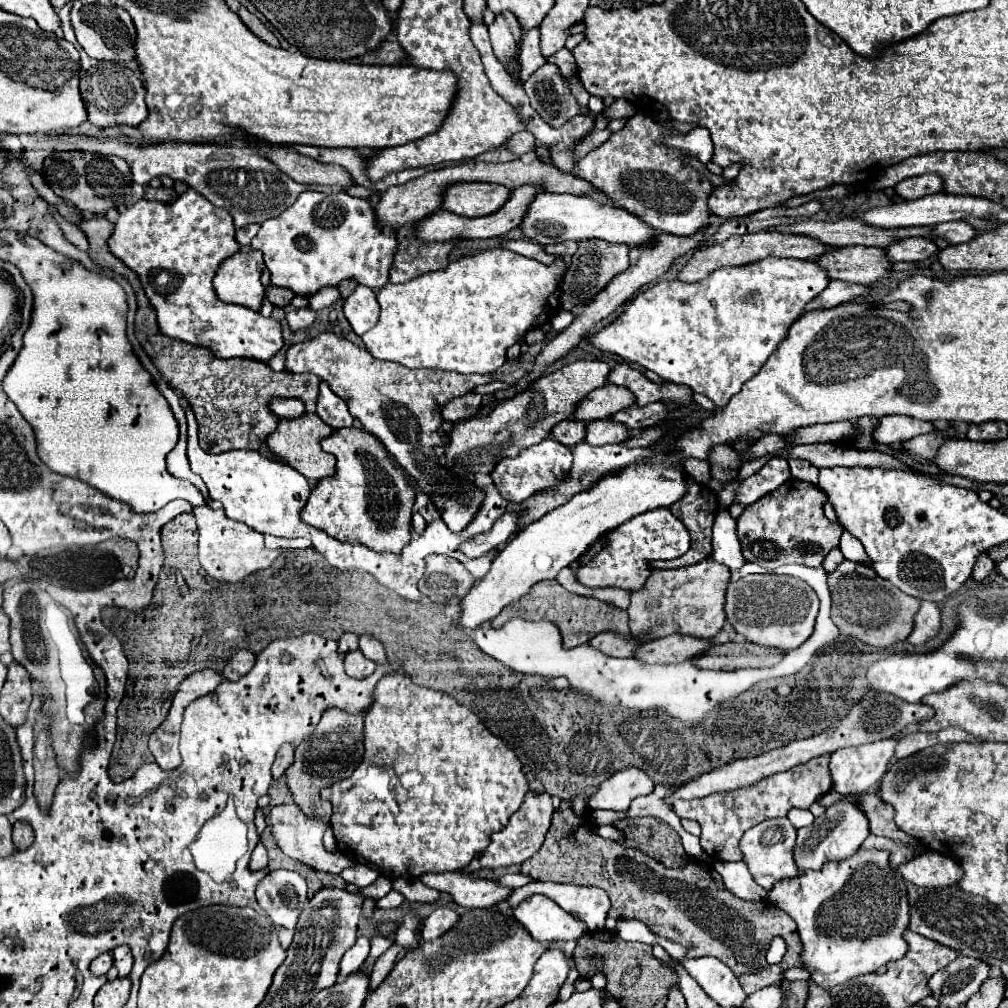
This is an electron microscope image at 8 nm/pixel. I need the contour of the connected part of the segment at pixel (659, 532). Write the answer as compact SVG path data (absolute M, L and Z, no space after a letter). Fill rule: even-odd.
M651 510L651 514L639 514L631 518L631 522L625 522L615 532L607 534L607 546L603 552L595 554L595 558L585 560L577 572L577 580L585 586L619 586L625 590L641 588L643 580L651 574L649 562L659 558L679 558L689 550L689 532L681 524L679 518L675 518L669 510ZM665 550L675 550L671 556L663 556Z

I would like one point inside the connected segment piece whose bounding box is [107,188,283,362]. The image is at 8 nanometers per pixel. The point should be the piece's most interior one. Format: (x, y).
(175, 249)

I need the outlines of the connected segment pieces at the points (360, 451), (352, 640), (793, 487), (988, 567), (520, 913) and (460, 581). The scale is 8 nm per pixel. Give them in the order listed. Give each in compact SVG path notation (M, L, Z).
M343 428L343 430L335 430L329 438L325 438L321 442L321 448L325 452L331 452L337 458L337 474L333 478L321 480L317 484L317 488L311 492L311 496L307 500L305 510L301 512L301 520L305 520L307 524L311 524L315 528L325 530L329 536L359 542L377 552L399 554L401 548L411 538L409 530L411 530L411 508L415 502L415 494L407 486L401 470L389 460L387 452L383 450L383 444L365 430Z
M345 632L341 638L339 638L339 654L347 654L351 650L357 650L357 634L353 632Z
M791 478L787 484L779 486L775 494L767 494L763 502L747 506L737 518L737 536L741 542L743 558L767 570L775 570L783 564L803 564L813 568L821 566L829 550L839 544L843 534L843 528L825 516L825 500L825 492L815 484Z
M981 552L977 556L975 566L973 566L973 578L983 580L983 578L987 578L991 574L991 570L993 570L993 560L989 558L989 552Z
M535 894L523 900L513 916L529 932L533 940L539 942L567 942L577 940L587 932L585 922L575 920L571 914L543 894Z
M427 556L425 574L419 582L419 590L431 602L451 602L463 598L467 590L475 584L471 572L455 558L447 556Z

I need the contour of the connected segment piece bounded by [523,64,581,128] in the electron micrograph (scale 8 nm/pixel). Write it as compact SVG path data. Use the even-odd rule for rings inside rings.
M543 64L525 84L523 84L531 106L539 116L559 128L563 126L569 118L581 114L581 108L573 106L573 94L569 92L567 80L561 74L559 66L555 64ZM573 109L577 111L573 111Z

